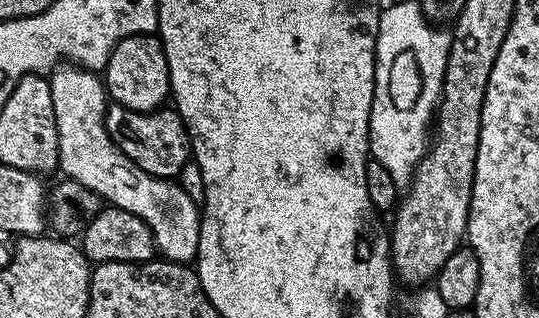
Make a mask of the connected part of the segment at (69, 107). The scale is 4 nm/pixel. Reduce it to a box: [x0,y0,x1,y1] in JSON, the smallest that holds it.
[47,65,201,264]

